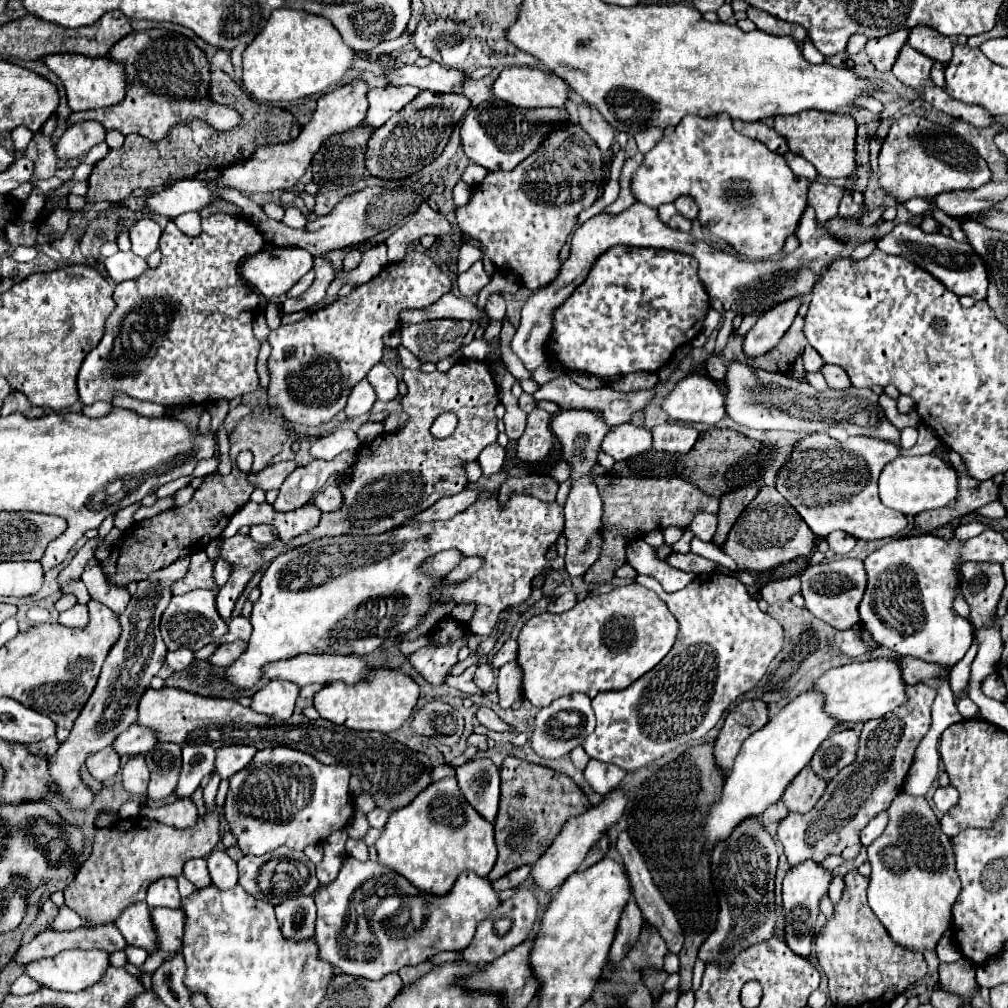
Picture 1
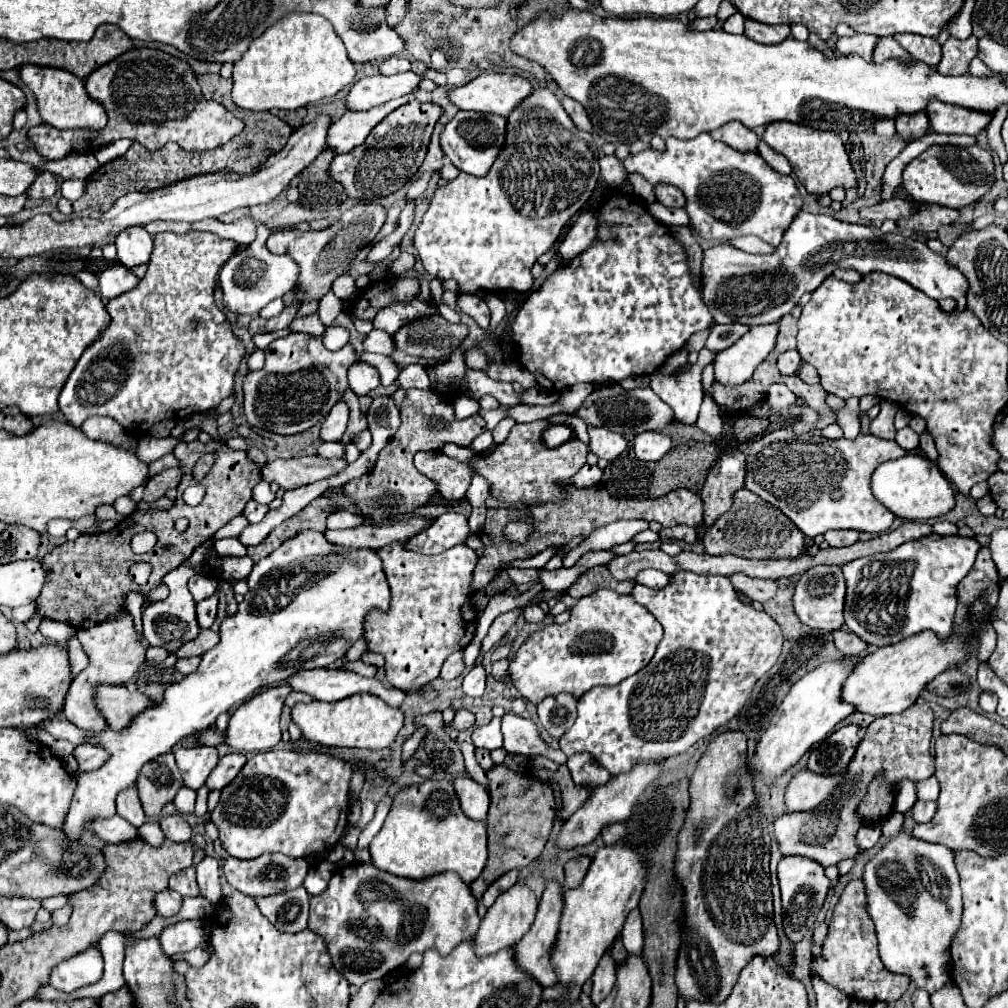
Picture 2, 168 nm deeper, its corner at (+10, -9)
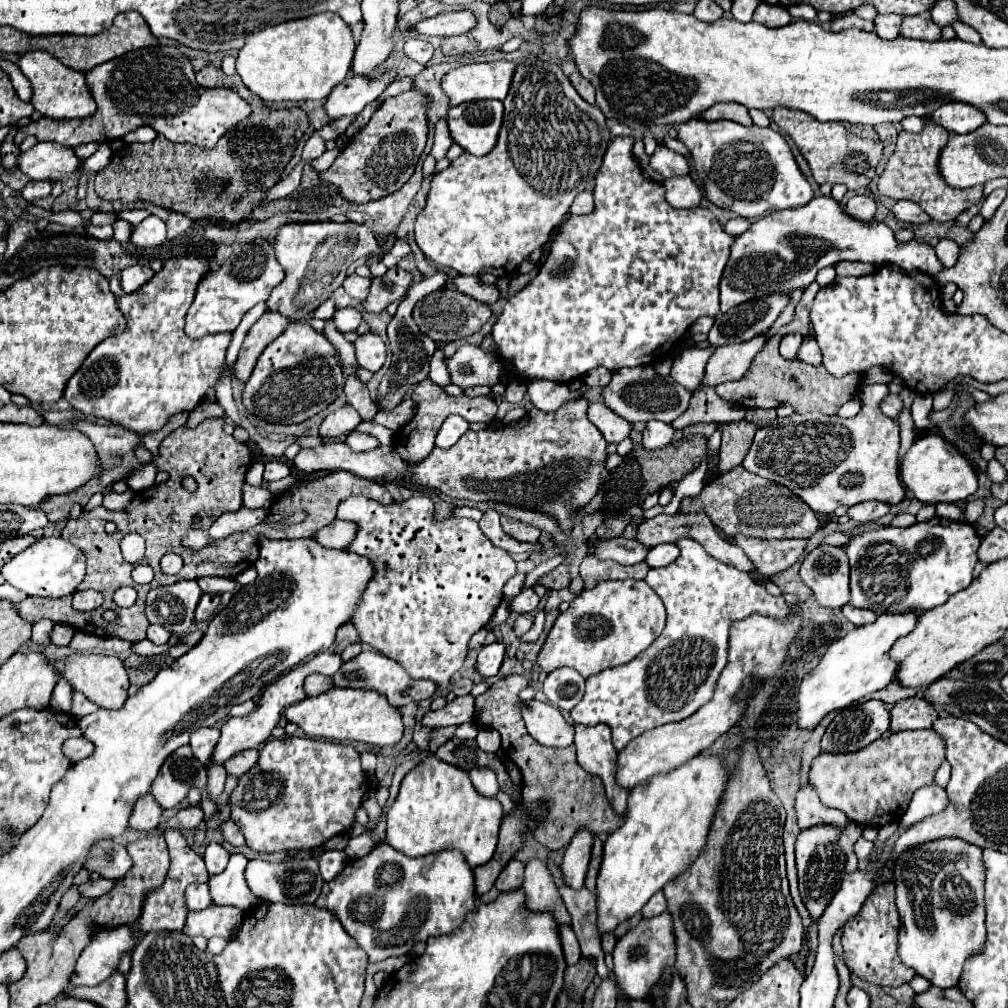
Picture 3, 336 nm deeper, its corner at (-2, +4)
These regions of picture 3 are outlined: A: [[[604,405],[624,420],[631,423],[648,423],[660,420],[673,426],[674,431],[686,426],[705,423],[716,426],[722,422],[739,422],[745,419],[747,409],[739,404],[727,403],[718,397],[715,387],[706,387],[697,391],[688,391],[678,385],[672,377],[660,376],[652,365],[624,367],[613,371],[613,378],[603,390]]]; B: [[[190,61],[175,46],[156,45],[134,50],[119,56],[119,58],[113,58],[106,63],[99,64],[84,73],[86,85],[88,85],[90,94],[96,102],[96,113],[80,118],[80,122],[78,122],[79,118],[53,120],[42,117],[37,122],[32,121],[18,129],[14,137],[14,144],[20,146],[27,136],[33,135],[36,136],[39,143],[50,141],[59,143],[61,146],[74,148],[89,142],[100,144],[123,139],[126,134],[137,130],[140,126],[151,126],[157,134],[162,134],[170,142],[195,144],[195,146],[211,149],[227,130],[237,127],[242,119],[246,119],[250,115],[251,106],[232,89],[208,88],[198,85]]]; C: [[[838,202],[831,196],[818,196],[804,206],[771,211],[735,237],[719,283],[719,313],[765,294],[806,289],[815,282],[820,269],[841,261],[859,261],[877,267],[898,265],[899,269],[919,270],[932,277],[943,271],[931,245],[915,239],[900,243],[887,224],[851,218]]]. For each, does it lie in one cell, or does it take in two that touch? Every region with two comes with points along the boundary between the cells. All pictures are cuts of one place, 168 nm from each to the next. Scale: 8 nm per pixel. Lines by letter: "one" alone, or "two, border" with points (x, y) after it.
A: two, border (692, 392), (687, 410), (676, 417), (671, 423)
B: one
C: one

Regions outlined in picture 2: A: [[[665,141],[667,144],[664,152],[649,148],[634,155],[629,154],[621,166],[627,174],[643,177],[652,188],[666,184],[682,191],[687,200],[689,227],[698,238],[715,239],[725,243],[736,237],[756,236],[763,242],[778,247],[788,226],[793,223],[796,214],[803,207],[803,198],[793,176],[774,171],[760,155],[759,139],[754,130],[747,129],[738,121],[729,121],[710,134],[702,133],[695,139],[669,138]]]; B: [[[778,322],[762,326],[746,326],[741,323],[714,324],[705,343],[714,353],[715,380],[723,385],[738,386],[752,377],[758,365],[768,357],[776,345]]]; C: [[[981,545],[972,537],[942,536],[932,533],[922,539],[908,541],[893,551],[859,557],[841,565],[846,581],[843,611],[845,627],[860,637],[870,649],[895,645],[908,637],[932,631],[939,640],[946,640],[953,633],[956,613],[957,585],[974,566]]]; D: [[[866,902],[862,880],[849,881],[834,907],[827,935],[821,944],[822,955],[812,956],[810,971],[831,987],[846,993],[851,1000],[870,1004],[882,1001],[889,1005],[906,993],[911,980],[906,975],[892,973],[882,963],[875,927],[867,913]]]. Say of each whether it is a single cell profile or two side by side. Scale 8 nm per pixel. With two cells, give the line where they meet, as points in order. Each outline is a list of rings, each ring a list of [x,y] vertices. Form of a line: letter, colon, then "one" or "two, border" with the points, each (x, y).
A: two, border (709, 135), (716, 140), (725, 142), (736, 150), (758, 152)
B: two, border (750, 326), (732, 345), (714, 353)
C: one
D: one

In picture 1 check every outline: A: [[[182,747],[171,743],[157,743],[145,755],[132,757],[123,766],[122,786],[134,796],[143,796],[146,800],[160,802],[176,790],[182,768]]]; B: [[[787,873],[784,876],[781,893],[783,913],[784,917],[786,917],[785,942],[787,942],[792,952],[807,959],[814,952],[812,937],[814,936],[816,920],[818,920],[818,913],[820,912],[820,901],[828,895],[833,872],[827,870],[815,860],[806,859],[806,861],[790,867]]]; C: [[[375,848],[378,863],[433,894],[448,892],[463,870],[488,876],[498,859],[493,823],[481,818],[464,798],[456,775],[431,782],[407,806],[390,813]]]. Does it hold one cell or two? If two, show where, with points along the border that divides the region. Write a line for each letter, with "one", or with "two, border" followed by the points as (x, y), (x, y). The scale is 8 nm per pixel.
A: two, border (145, 755), (144, 763), (148, 769), (149, 776), (146, 797)
B: one
C: one

